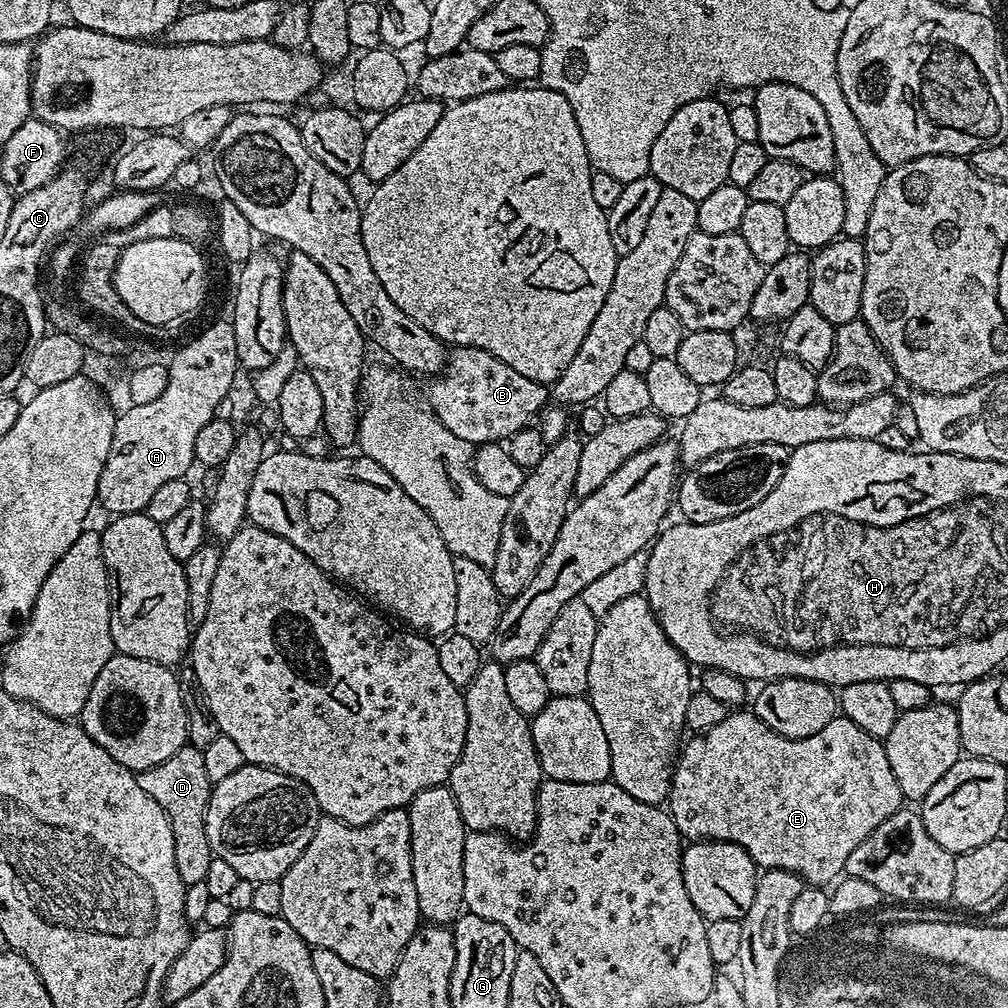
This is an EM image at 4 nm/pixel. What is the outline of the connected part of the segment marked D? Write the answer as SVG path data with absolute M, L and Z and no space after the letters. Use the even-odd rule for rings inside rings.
M185 746L178 749L166 762L150 766L150 770L136 773L138 786L162 806L174 834L174 866L178 866L178 878L184 885L202 882L212 861L210 838L206 838L206 806L212 793L210 778L206 778L206 766L202 763L199 748Z

